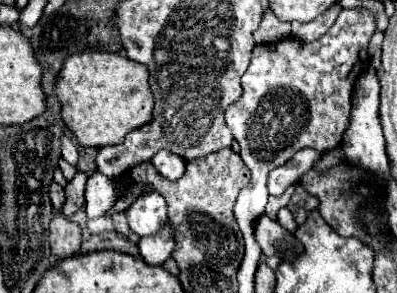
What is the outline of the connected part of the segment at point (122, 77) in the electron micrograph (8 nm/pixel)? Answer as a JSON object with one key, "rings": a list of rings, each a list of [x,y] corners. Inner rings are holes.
{"rings":[[[76,52],[64,60],[54,92],[62,104],[62,120],[78,144],[102,148],[120,144],[128,132],[152,120],[154,96],[148,84],[148,70],[114,52]]]}

